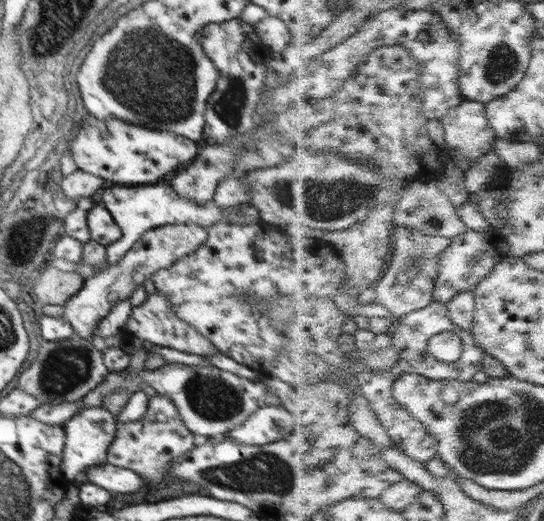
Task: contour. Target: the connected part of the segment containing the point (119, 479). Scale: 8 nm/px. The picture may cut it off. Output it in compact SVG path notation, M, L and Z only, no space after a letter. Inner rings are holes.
M106 462L84 470L87 480L108 492L138 492L144 486L148 489L147 480L136 474L131 468L122 468Z

